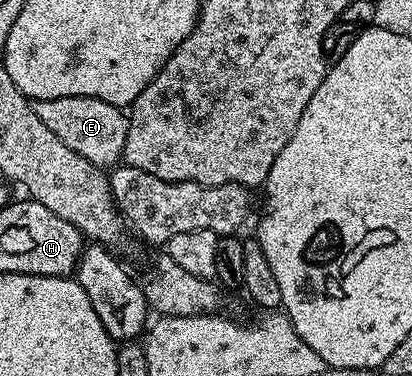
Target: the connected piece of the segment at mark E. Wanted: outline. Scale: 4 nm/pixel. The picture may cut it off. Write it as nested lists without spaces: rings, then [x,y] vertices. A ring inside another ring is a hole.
[[[62,96],[52,100],[34,101],[35,113],[49,130],[69,150],[81,154],[81,158],[89,158],[89,162],[100,166],[115,166],[122,161],[127,137],[128,113],[116,104],[105,102],[101,98],[88,96]]]

